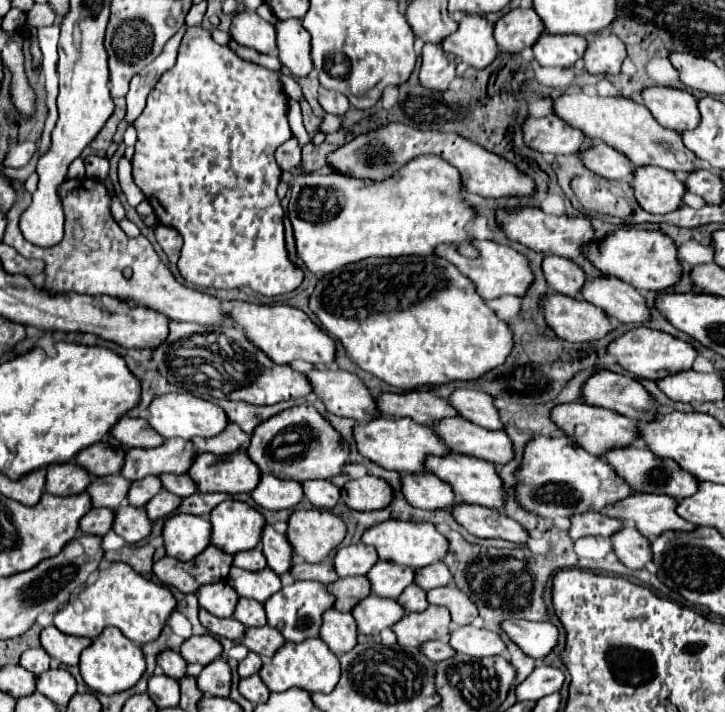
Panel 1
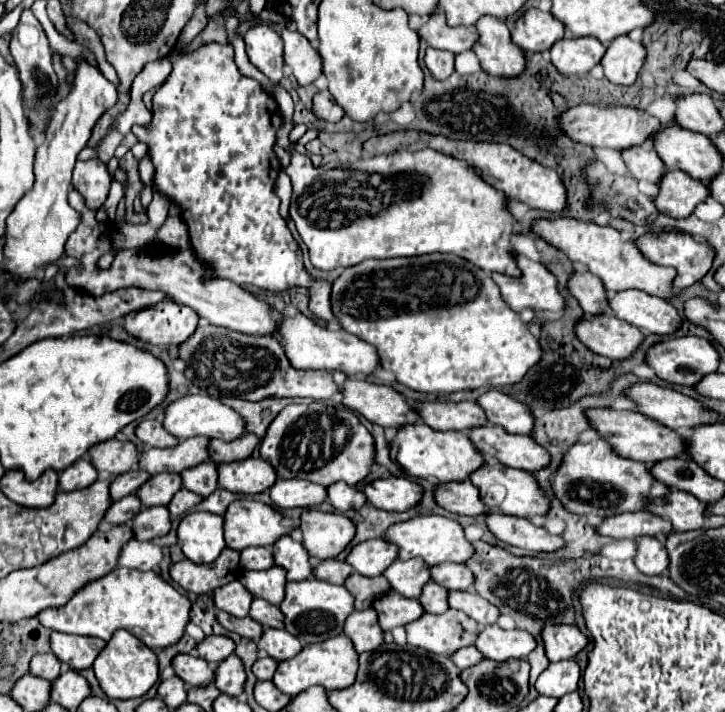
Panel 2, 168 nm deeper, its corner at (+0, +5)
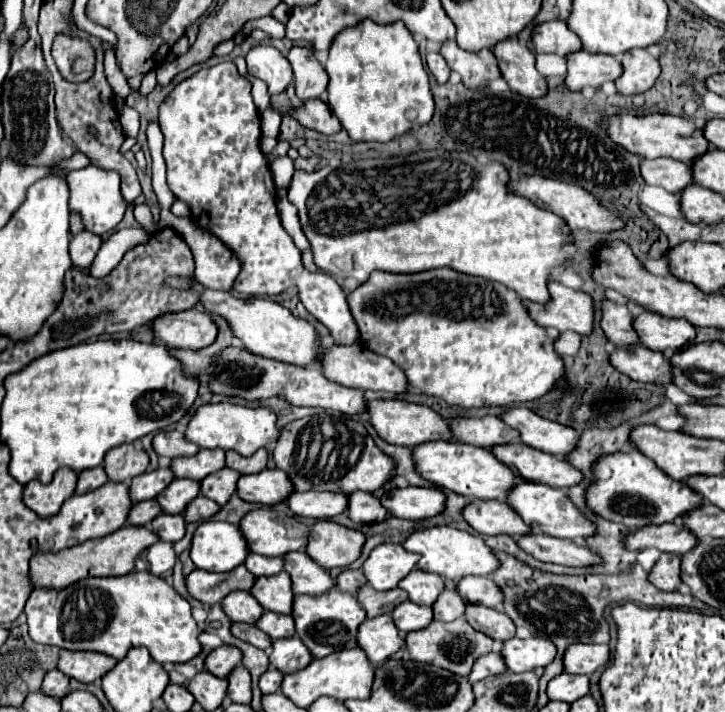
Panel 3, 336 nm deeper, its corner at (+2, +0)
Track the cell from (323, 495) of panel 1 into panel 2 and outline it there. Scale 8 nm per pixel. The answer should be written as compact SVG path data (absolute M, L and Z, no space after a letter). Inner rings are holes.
M334 483L332 487L326 487L328 491L328 501L332 507L338 511L348 511L348 509L358 509L366 503L366 497L360 489L348 485L348 483Z

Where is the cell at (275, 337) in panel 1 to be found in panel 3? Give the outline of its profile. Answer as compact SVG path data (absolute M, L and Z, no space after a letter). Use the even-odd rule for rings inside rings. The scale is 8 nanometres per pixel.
M362 344L352 346L330 346L322 350L322 370L324 376L332 382L338 382L348 388L360 388L360 390L384 390L392 394L404 394L408 392L408 380L402 368L398 368L390 358L378 356L376 352L370 352Z

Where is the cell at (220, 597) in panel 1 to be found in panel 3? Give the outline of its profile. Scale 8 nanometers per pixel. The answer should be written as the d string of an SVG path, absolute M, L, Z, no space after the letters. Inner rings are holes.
M230 592L222 600L222 606L234 622L246 624L256 624L264 612L264 608L258 604L258 600L254 600L254 596L250 596L250 592Z

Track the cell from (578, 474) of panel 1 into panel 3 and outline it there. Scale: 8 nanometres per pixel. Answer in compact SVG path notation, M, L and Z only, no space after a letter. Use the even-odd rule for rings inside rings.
M638 450L602 456L592 468L596 484L588 486L586 490L588 506L598 516L630 528L674 522L676 518L682 518L704 504L702 496L698 496L698 492L694 492L686 482L676 482Z

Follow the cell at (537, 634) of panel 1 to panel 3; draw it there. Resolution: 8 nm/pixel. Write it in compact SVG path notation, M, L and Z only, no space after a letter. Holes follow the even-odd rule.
M572 644L564 654L564 668L570 674L594 674L610 660L610 648L604 644Z

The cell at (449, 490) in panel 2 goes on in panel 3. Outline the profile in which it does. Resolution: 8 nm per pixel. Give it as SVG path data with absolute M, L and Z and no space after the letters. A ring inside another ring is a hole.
M472 500L472 504L464 508L464 518L480 534L506 534L518 538L532 532L532 528L524 524L524 520L506 502L498 500Z

